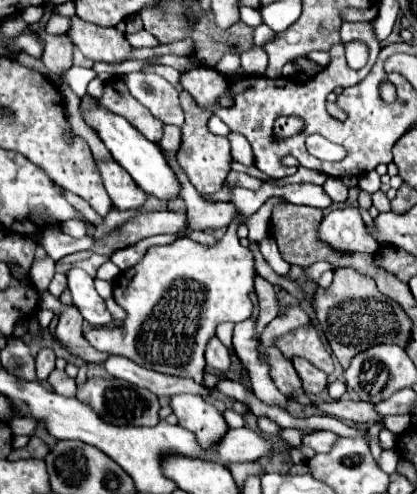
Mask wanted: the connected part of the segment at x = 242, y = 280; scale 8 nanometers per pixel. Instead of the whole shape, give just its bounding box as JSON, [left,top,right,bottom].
[84,183,332,383]

